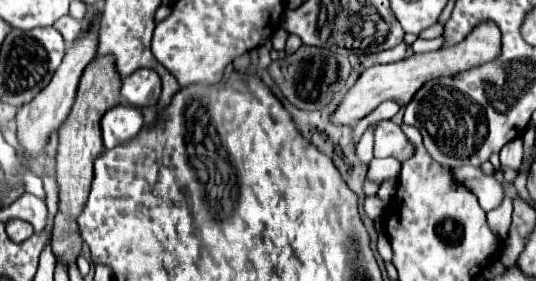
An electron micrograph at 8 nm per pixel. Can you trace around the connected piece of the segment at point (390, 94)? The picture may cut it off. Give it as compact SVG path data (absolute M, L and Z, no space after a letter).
M483 22L471 30L471 34L455 44L455 46L445 46L435 52L425 52L425 54L413 54L409 58L403 58L393 64L383 64L383 66L371 66L367 68L355 86L347 92L343 98L341 106L333 114L335 124L353 124L355 120L361 120L369 112L373 112L381 102L393 100L399 106L405 106L411 102L415 92L429 80L451 76L451 74L461 74L463 70L471 70L475 66L483 66L483 62L491 62L499 56L501 50L501 32L493 22Z

